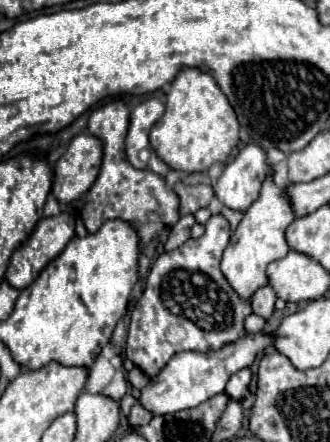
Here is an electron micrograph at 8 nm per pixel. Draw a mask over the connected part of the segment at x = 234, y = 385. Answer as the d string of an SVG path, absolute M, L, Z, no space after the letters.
M240 369L238 373L234 373L228 383L226 383L226 395L240 401L248 395L248 385L250 385L250 379L252 379L252 373L250 369Z

